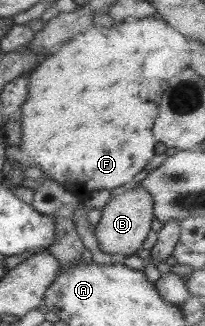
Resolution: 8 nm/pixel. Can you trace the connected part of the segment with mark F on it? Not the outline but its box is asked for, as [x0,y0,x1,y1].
[16,16,189,197]

